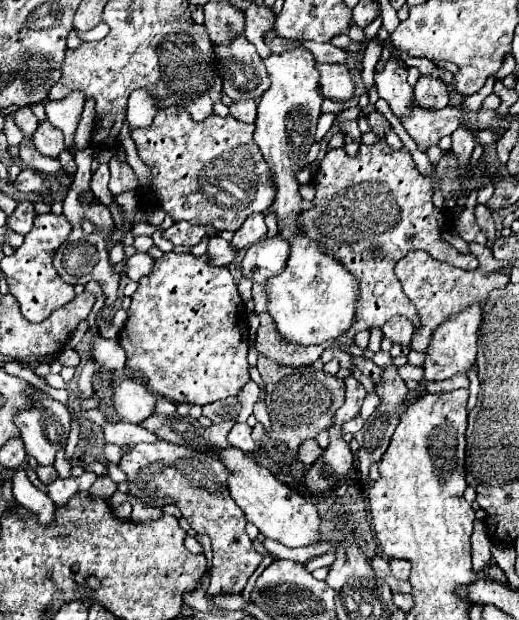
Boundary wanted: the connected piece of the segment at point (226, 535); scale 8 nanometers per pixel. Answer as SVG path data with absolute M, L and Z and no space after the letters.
M166 441L158 443L138 443L130 453L120 459L120 469L126 473L128 495L138 497L144 505L152 505L160 499L172 499L174 505L182 511L182 517L190 523L196 533L204 533L212 541L212 569L208 597L242 593L248 577L262 563L262 555L252 547L252 539L246 535L244 525L246 517L242 509L230 497L226 479L230 473L224 463L208 453L196 453L188 447L170 445Z

